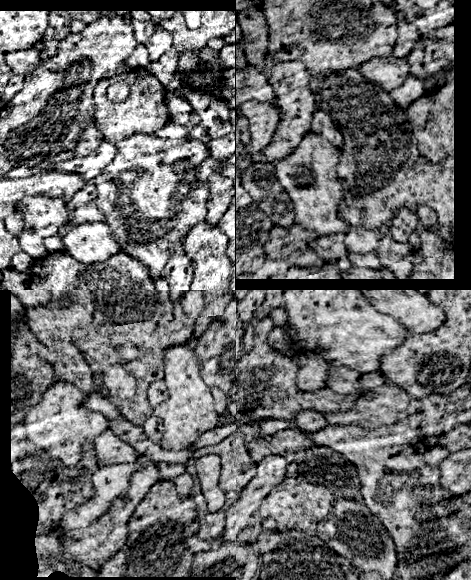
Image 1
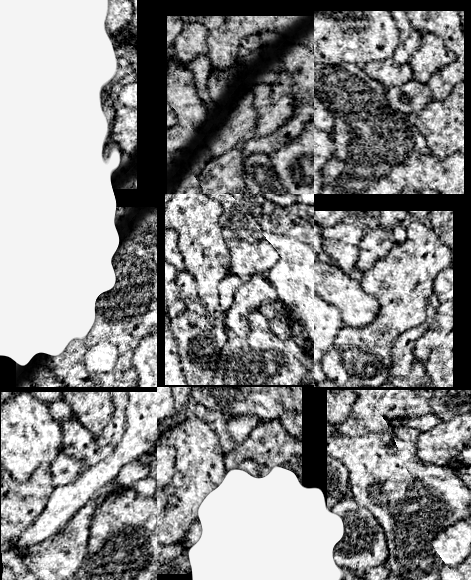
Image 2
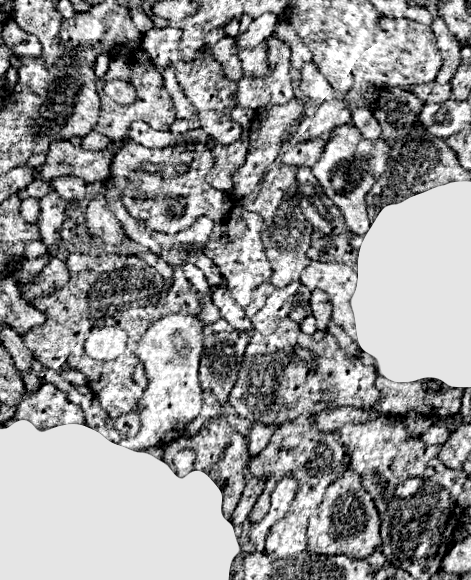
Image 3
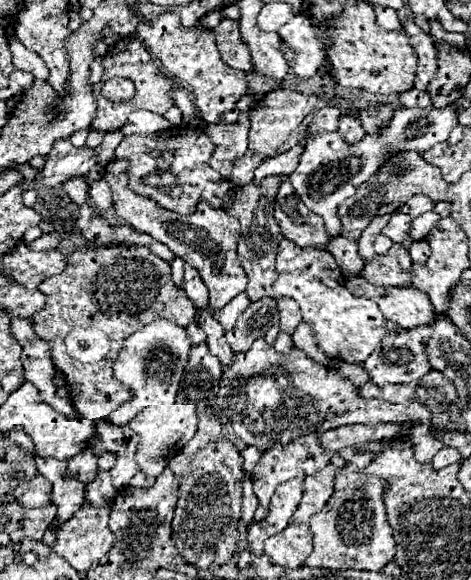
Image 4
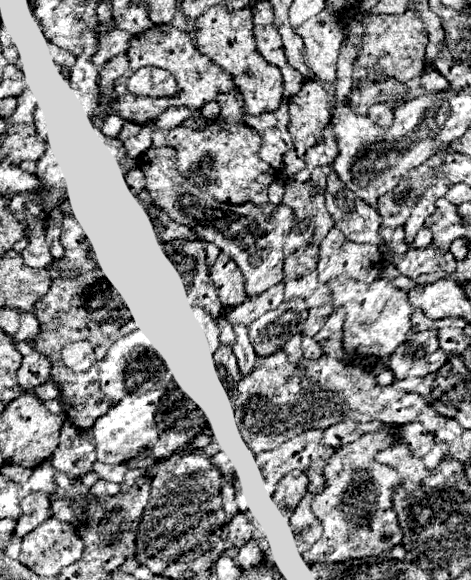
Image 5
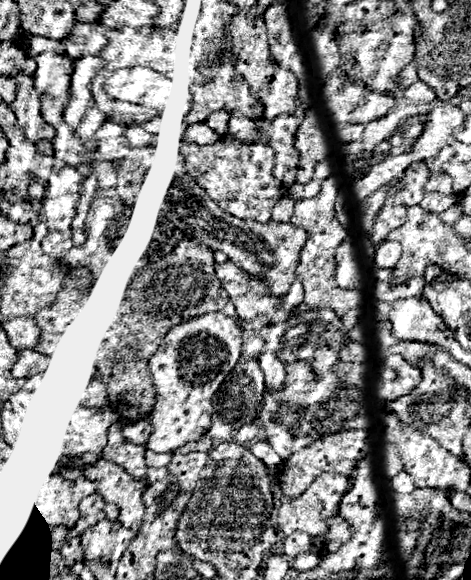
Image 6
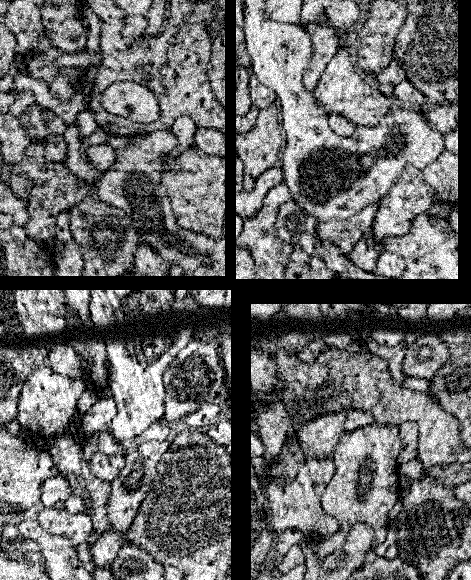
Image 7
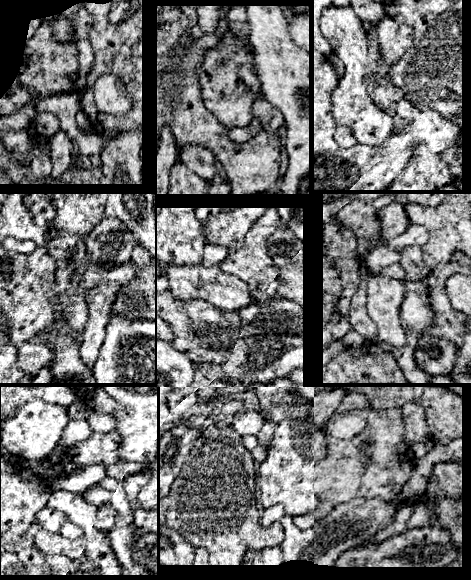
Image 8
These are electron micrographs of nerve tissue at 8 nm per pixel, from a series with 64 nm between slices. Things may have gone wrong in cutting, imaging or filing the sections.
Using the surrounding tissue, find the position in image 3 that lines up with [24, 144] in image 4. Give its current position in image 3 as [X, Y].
[23, 139]

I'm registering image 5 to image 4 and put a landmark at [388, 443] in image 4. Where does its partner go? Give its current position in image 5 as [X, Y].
[381, 436]

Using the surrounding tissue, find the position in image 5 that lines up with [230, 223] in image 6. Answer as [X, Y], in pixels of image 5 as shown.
[228, 212]

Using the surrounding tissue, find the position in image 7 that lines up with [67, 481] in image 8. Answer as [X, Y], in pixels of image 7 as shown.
[76, 454]

